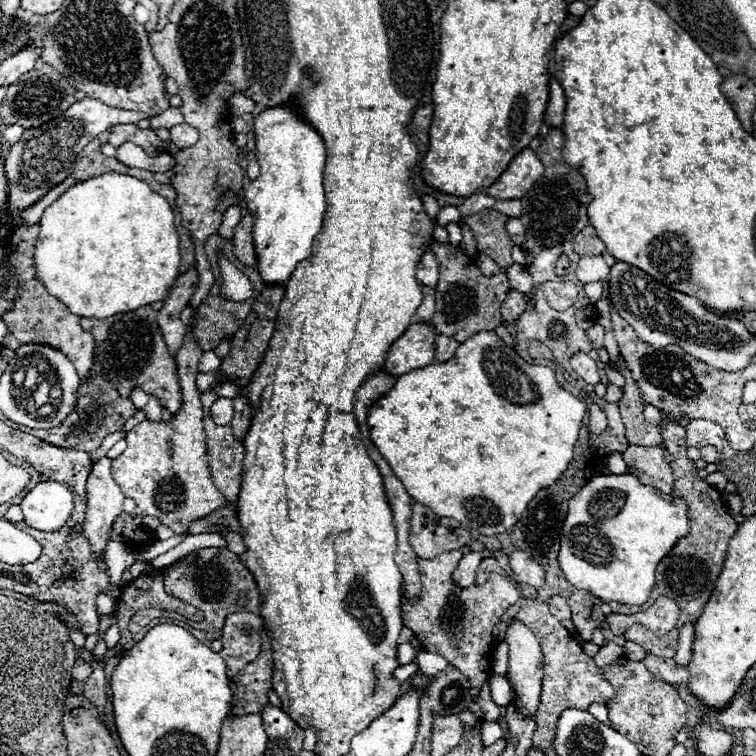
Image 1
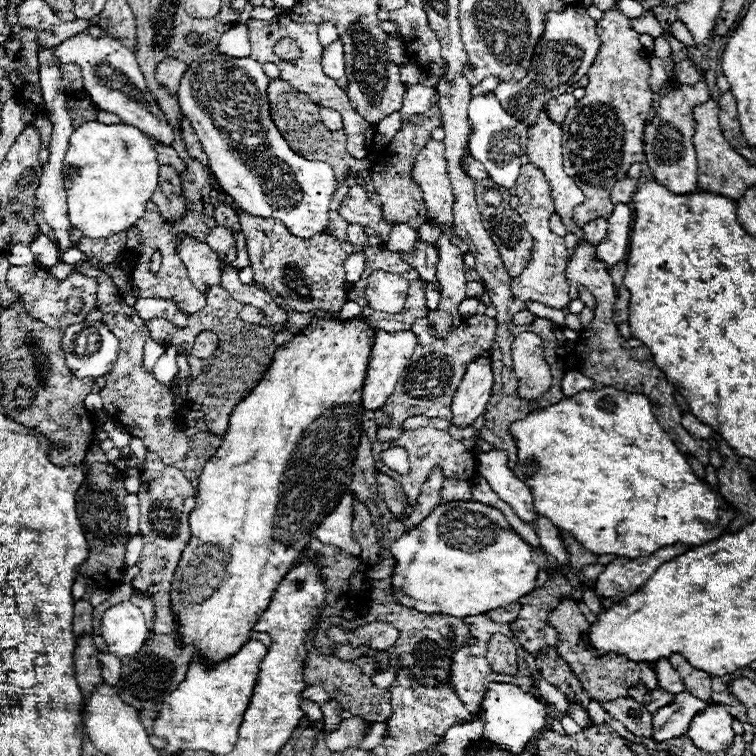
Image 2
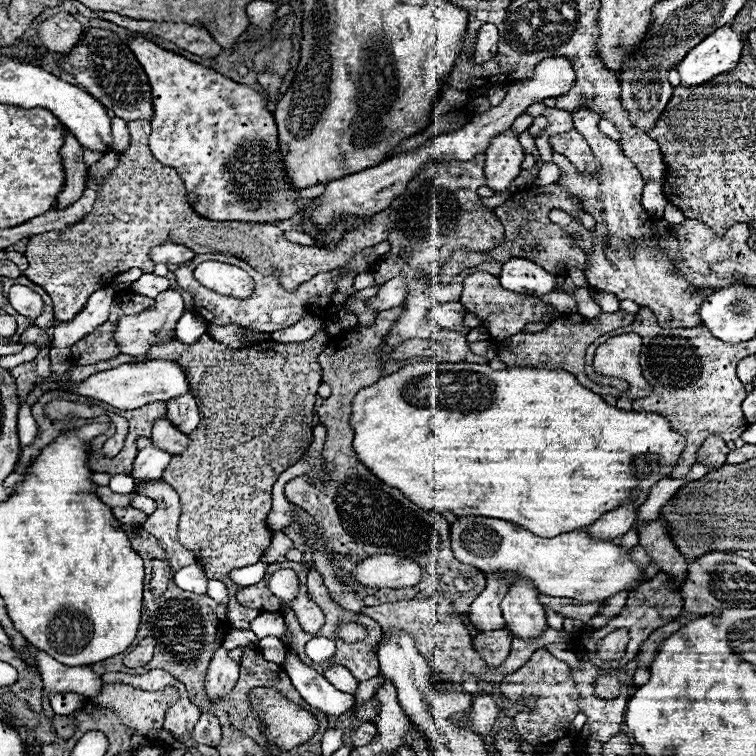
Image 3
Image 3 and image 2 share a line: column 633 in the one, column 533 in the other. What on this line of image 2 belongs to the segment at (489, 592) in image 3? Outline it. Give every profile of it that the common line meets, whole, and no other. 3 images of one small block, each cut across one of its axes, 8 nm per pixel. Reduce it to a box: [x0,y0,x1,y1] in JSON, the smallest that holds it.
[390,502,538,618]

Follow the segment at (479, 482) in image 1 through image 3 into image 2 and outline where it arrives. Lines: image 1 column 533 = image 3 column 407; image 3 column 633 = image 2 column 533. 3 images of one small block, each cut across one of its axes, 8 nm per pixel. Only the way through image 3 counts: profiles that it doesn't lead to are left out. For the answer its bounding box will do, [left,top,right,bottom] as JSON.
[510,386,734,558]

